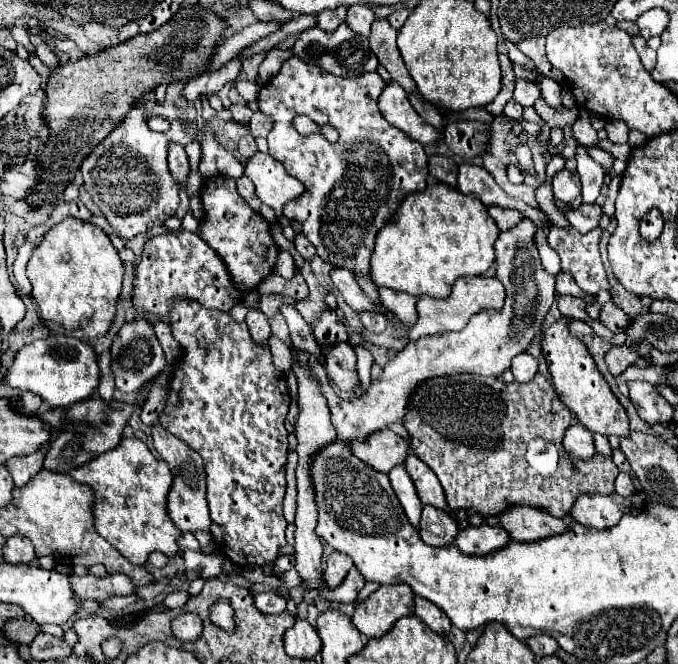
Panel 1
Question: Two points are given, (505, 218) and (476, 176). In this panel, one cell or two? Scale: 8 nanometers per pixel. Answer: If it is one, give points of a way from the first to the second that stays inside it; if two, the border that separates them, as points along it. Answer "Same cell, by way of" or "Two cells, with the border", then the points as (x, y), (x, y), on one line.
Two cells, with the border (488, 208), (491, 208), (492, 206), (497, 206), (500, 208), (504, 207), (516, 209)

